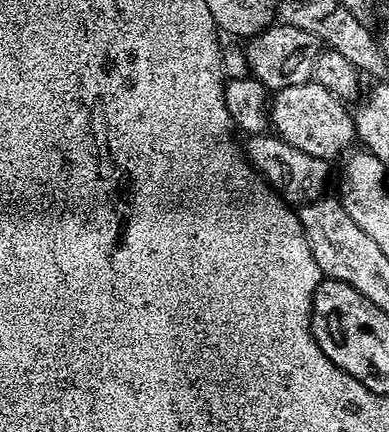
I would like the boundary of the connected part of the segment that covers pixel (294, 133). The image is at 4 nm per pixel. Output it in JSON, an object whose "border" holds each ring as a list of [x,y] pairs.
{"border":[[[311,81],[304,85],[288,85],[273,92],[268,103],[268,123],[273,134],[300,149],[300,153],[330,161],[341,147],[353,148],[353,143],[356,143],[354,116],[348,107],[346,111],[346,107],[343,100],[328,93],[328,89],[319,83]]]}

